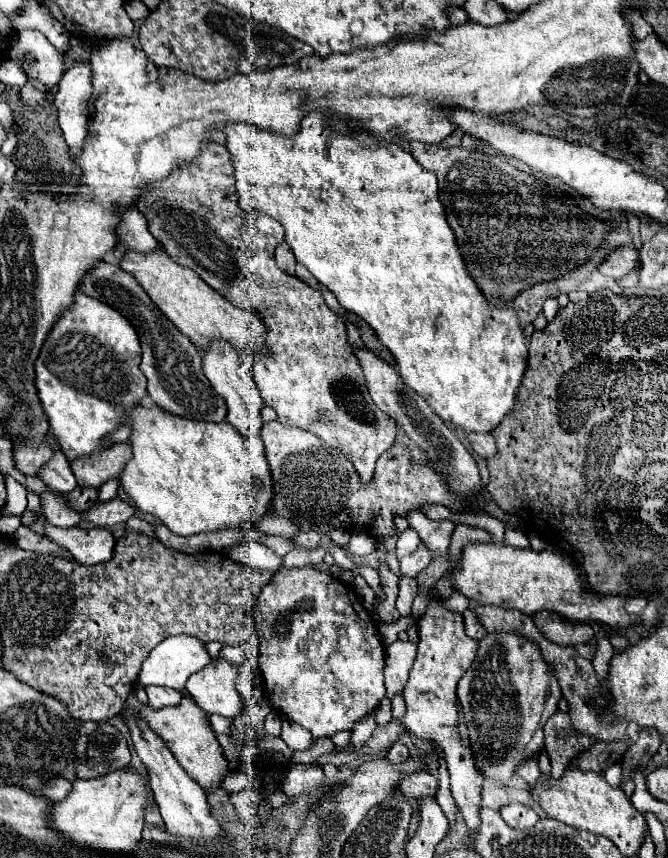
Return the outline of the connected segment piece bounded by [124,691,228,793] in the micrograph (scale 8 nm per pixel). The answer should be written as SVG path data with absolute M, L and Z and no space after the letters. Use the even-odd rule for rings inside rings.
M133 691L126 699L124 707L132 707L138 713L144 713L146 721L166 741L166 745L170 747L170 751L174 753L178 763L184 767L184 771L194 781L198 781L206 789L206 793L218 789L220 779L228 773L228 763L226 763L226 759L222 755L222 749L220 749L220 745L216 741L216 735L214 735L214 731L212 731L212 727L208 723L208 715L196 705L196 701L188 693L182 693L182 701L176 707L150 709L150 707L146 707L145 704L138 701L135 691Z

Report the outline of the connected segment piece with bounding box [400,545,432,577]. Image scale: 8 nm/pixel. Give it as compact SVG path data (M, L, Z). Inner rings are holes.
M420 545L416 553L412 553L412 555L400 559L400 573L402 573L402 575L416 577L420 571L424 571L424 569L428 567L430 561L432 561L432 559L430 559L428 551L424 549L424 545Z

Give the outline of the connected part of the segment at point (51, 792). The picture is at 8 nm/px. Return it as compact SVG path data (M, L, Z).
M56 777L56 781L52 781L52 785L48 785L48 789L44 789L44 797L52 799L52 801L64 801L70 791L72 791L72 783L66 781L64 777Z

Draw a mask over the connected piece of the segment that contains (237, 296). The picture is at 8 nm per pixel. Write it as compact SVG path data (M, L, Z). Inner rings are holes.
M214 141L204 143L200 161L196 161L192 169L178 169L172 173L172 177L168 177L168 181L146 189L138 197L136 209L146 217L154 239L176 263L196 271L200 279L206 281L206 285L218 291L234 307L254 311L262 319L262 325L266 329L264 345L268 349L268 357L266 353L264 357L262 353L254 355L254 379L264 407L272 407L276 411L278 423L310 431L326 445L338 449L346 459L352 461L360 483L368 483L374 477L374 465L380 455L394 445L396 423L372 403L360 361L354 351L350 351L350 345L346 341L344 319L328 309L316 289L304 285L300 279L290 277L276 267L274 249L284 241L284 227L268 215L240 209L240 195L236 189L236 177L228 149ZM170 221L174 221L174 227L180 227L178 235L174 235L174 229L170 229Z

